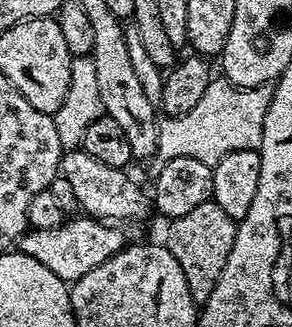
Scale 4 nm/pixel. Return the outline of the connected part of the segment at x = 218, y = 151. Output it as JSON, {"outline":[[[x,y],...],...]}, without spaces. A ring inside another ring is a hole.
{"outline":[[[214,78],[194,110],[160,120],[156,156],[161,161],[198,158],[198,162],[215,166],[234,150],[257,150],[262,142],[266,110],[271,105],[271,87],[238,88],[226,79]]]}

